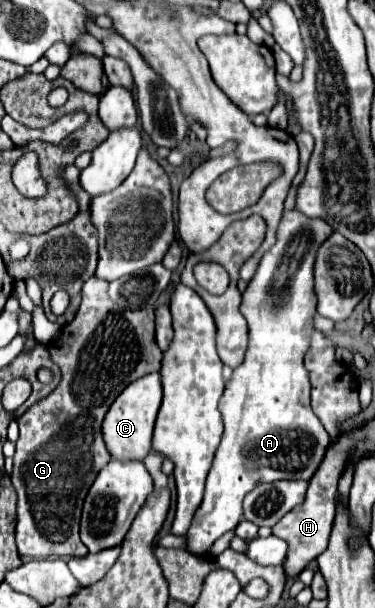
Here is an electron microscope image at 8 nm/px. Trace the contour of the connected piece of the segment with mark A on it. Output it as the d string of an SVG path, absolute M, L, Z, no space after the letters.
M284 212L276 230L276 244L262 256L254 278L242 294L240 312L248 320L248 348L244 362L234 370L226 390L220 398L220 412L224 414L224 436L216 450L212 470L206 480L204 500L198 506L192 524L186 534L186 550L194 556L208 554L210 546L228 530L234 530L242 520L242 500L258 482L274 480L310 480L324 452L330 444L330 436L312 412L310 406L310 378L304 368L304 354L308 352L314 334L316 294L314 294L314 262L318 248L328 240L334 228L322 218L308 218L302 212Z

